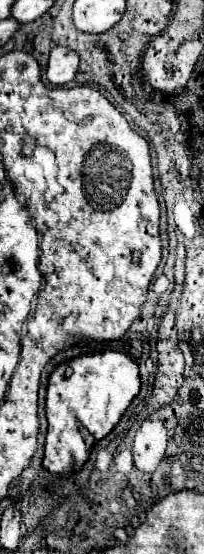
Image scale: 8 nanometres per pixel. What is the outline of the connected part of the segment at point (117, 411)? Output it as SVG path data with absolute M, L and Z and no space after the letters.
M102 350L82 354L58 364L48 378L46 416L48 434L44 466L52 474L78 472L90 454L90 442L102 440L122 418L124 410L140 390L140 370L132 354L120 350Z

